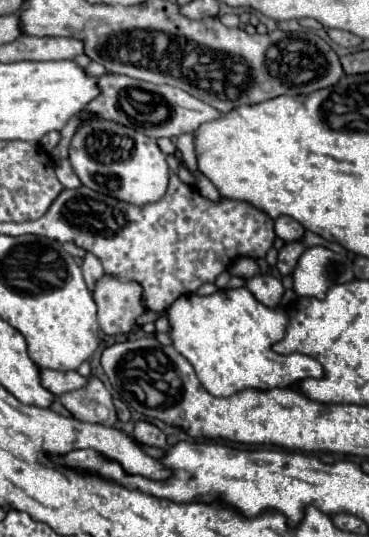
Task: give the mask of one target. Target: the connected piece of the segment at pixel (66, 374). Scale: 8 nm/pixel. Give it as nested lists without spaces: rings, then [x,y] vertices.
[[[39,369],[39,377],[41,377],[41,385],[43,385],[47,391],[51,391],[55,397],[87,385],[87,377],[81,377],[77,371]]]

